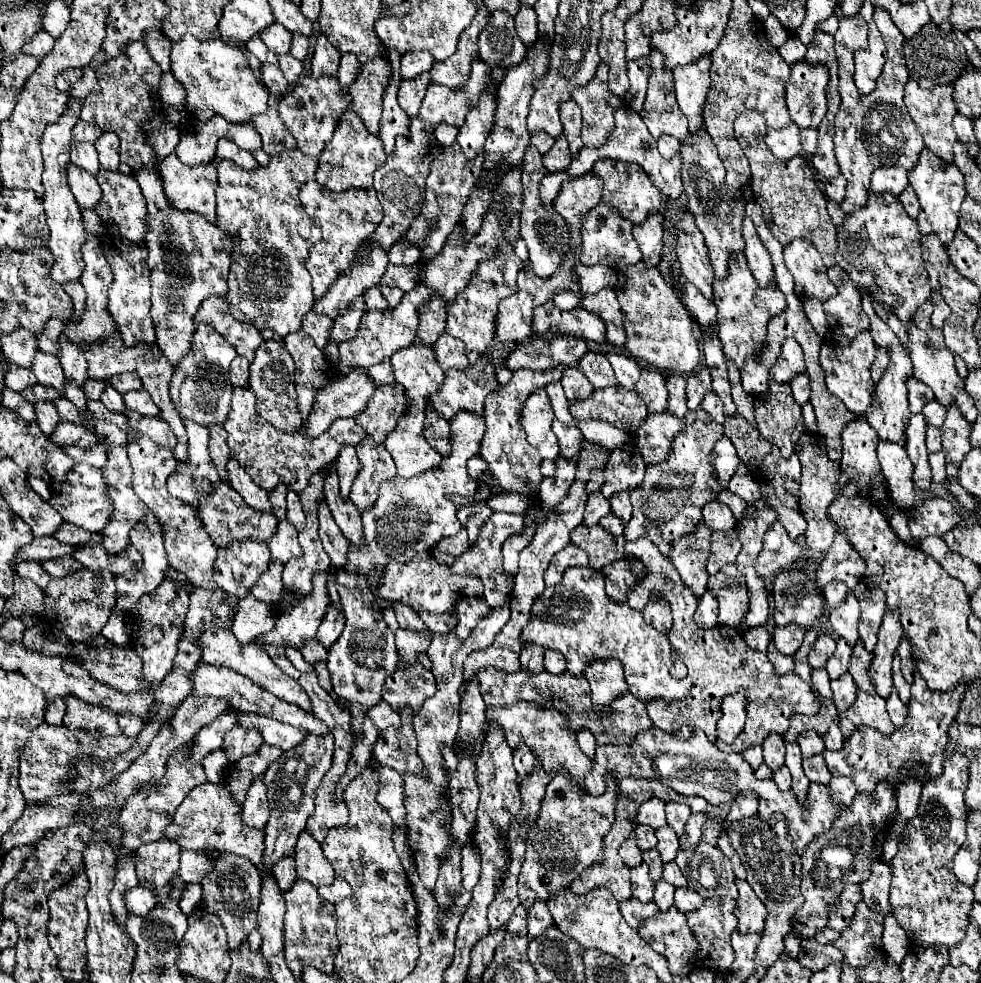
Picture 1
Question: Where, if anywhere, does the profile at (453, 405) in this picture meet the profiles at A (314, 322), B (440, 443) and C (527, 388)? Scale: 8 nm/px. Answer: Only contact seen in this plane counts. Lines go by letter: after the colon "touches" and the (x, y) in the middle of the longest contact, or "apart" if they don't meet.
A: apart
B: touches (437, 411)
C: touches (486, 399)

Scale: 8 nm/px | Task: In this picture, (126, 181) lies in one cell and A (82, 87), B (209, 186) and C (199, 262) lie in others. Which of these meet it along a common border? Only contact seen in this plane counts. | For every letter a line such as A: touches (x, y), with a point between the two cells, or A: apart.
A: apart
B: apart
C: touches (145, 203)

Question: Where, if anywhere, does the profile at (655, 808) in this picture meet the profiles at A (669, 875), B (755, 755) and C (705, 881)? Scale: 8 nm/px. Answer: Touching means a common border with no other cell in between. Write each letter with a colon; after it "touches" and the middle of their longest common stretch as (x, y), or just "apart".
A: apart
B: apart
C: apart

